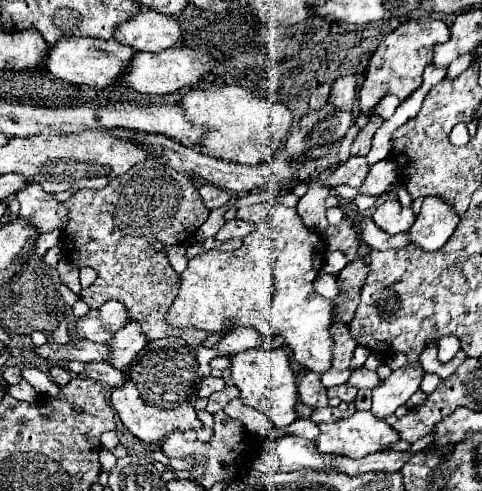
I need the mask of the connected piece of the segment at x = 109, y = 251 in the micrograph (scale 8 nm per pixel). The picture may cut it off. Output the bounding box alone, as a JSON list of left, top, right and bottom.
[61,159,209,345]

